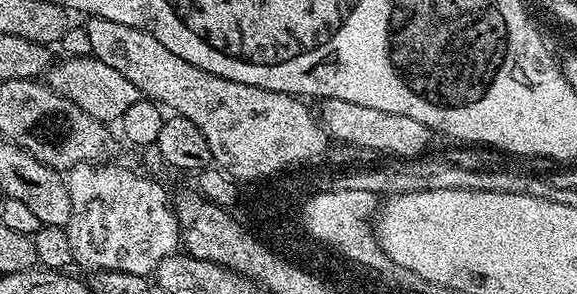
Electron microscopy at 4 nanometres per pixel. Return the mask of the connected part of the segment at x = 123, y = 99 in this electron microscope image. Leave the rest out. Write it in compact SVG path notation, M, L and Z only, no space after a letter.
M84 56L83 58L61 58L50 67L47 73L47 83L50 88L75 102L79 110L83 110L88 116L94 116L102 124L109 126L120 121L123 110L128 110L135 102L143 99L141 91L135 86L135 82L123 78L119 70L107 66L104 62L99 62L94 56Z

